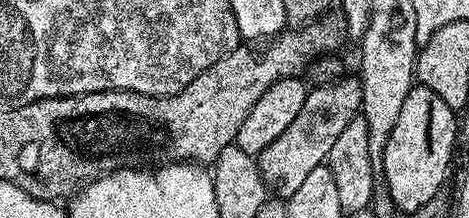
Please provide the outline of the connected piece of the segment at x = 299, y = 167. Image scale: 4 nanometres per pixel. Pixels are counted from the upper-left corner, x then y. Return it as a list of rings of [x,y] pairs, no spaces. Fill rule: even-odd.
[[[341,75],[340,79],[330,84],[317,84],[309,91],[306,102],[302,102],[302,110],[298,110],[298,118],[266,146],[257,156],[258,170],[262,174],[262,182],[269,193],[276,198],[293,196],[306,182],[310,170],[325,163],[334,147],[334,141],[342,135],[342,130],[351,122],[352,117],[361,115],[363,106],[363,90],[359,75]]]

